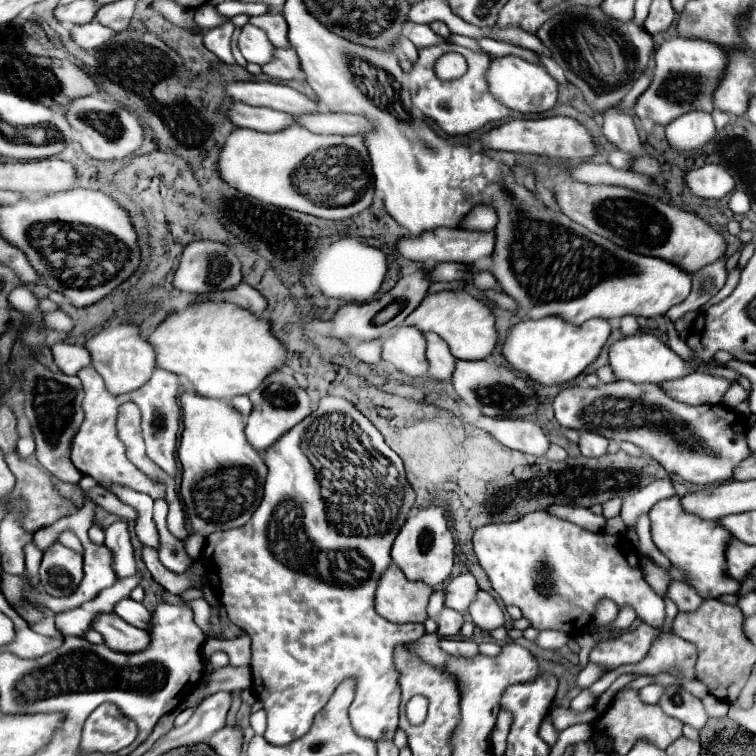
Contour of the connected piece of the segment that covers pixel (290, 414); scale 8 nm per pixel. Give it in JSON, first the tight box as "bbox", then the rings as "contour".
{"bbox":[246,368,312,452],"contour":[[[278,368],[272,374],[268,374],[266,380],[248,394],[248,398],[252,400],[252,414],[248,416],[246,436],[248,436],[248,442],[258,452],[268,450],[284,432],[288,432],[288,428],[292,428],[312,412],[308,394],[296,384],[294,376],[284,368]]]}

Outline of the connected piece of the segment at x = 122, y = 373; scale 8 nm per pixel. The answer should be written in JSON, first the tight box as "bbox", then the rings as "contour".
{"bbox":[86,324,156,394],"contour":[[[114,324],[114,326],[106,326],[100,332],[92,334],[86,340],[86,350],[92,356],[92,368],[104,378],[106,388],[110,394],[128,394],[134,392],[136,388],[140,388],[144,382],[150,380],[156,362],[154,362],[154,352],[150,348],[150,344],[140,336],[140,330],[132,324]]]}

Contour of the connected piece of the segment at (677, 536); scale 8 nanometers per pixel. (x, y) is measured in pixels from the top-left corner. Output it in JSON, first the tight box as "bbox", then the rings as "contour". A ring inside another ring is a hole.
{"bbox":[650,496,740,598],"contour":[[[672,496],[672,498],[664,498],[660,502],[656,502],[650,510],[650,522],[652,522],[652,540],[654,544],[660,548],[660,552],[674,564],[680,566],[686,574],[688,574],[688,582],[690,586],[696,588],[696,592],[702,598],[720,598],[724,594],[738,594],[740,590],[740,582],[732,580],[726,572],[726,548],[732,542],[732,534],[718,522],[718,520],[704,520],[700,516],[694,516],[690,512],[686,512],[680,504],[680,496]]]}

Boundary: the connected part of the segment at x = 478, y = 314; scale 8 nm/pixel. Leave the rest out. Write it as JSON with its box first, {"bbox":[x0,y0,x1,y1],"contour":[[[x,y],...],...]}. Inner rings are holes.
{"bbox":[404,290,496,360],"contour":[[[466,290],[428,294],[420,302],[420,306],[404,320],[404,324],[414,326],[422,332],[436,332],[448,344],[454,358],[460,358],[460,360],[476,360],[474,356],[488,358],[496,344],[492,310],[484,302],[470,296]]]}

